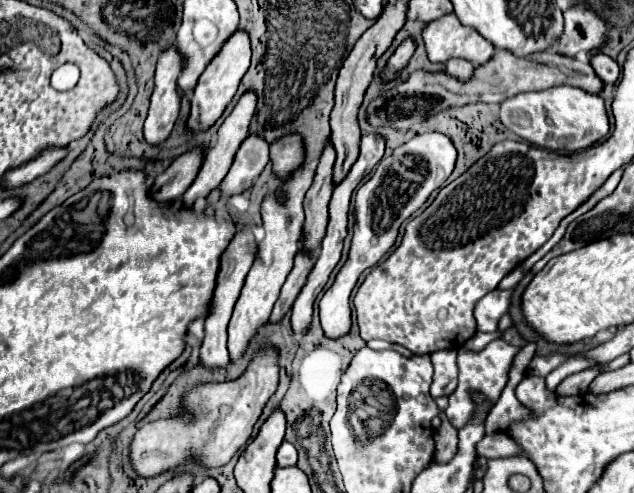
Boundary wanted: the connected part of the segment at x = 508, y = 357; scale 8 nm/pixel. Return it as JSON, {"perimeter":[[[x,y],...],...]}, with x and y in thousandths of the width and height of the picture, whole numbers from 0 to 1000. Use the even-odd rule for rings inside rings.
{"perimeter":[[[779,690],[754,718],[738,714],[735,706],[722,710],[722,751],[726,751],[722,787],[710,803],[710,819],[703,828],[703,844],[716,868],[729,868],[732,860],[738,860],[738,852],[749,834],[751,822],[741,809],[744,795],[757,795],[757,799],[770,803],[770,811],[776,811],[776,824],[785,815],[792,791],[798,787],[801,759],[804,759],[804,746],[808,746],[817,714],[820,714],[820,704],[801,698],[798,690]],[[722,819],[729,819],[729,824],[722,824]]]}

